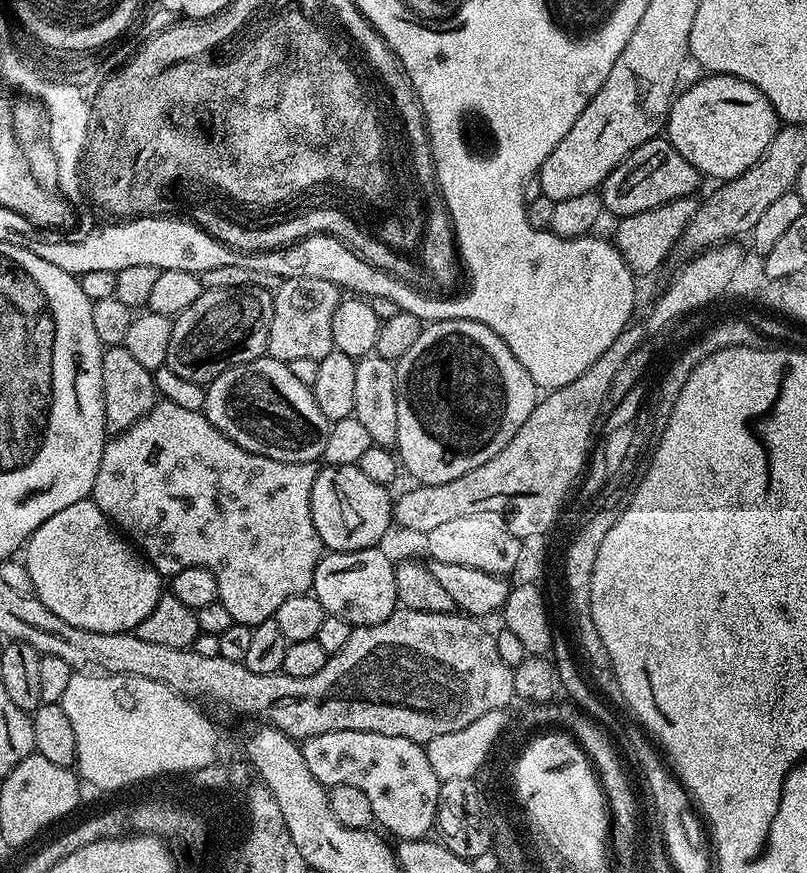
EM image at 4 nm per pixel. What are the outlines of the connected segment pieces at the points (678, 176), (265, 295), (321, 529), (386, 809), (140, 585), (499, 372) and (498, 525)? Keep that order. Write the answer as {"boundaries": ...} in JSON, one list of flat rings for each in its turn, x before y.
{"boundaries":[[[657,138,638,146,638,150,630,153,605,178,602,185,604,207,609,213,613,212,613,217,616,218,638,214,654,206,691,197,700,180,702,181,702,173,699,170,690,166,690,162,686,162,686,158,682,158,682,154,678,154,678,150,674,150,667,139]],[[205,288,198,302,190,302,173,319,166,366,174,374,190,378,190,382,207,386,218,374,267,353,270,318,274,318,274,306,272,292,267,288]],[[333,464,321,467,314,478,314,486,310,494,310,514,314,518,314,530,318,530,321,545,328,552,349,552,363,548,377,547,387,528,394,524,393,497,388,497,389,489,385,485,374,482,366,474,362,474,359,466,334,466]],[[334,730,330,734,310,736,300,744,306,770,310,770,313,778,327,789,334,786,358,786,358,790,362,790,362,794,366,794,366,799,370,801,373,821,377,825,380,823,379,827,389,837,396,836,397,841,423,840,433,831,436,822,442,781,438,774,434,774,424,750,425,745,415,744,410,738,362,730]],[[90,498,74,502,74,506,66,506,66,510,58,510,54,518,46,518,46,522,42,522,42,526,38,526,38,530,28,537,27,552,26,563,30,578,34,581,36,599,54,610,58,618,70,622,70,626,95,632,135,630,142,618,146,618,146,614,150,614,150,610,154,610,160,601,160,573,117,531,112,521,102,514,102,510]],[[437,320,429,323,424,332,418,334,418,342,414,342,414,346,410,346,410,350,406,350,406,354,402,354,402,358,395,361,395,366,398,438,394,448,398,453,403,471,409,472,416,479,414,481,417,485,454,482,454,478,462,478,462,474,470,474,475,468,482,466,482,462,490,462,490,458,494,458,494,454,498,454,498,450,502,450,502,446,506,446,506,442,510,442,510,438,514,438,518,426,522,426,522,422,526,422,526,418,530,418,538,399,536,384,530,378,530,374,526,374,522,362,518,362,518,358,514,358,514,354,510,354,510,346,506,346,506,342,502,338,498,338,498,334,494,334,494,330,473,320]],[[470,514,470,518,453,518,427,533,427,555,438,562,454,562,454,566,470,566,486,570,486,574,507,577,515,570,521,539,510,534,503,520,496,516]]]}

